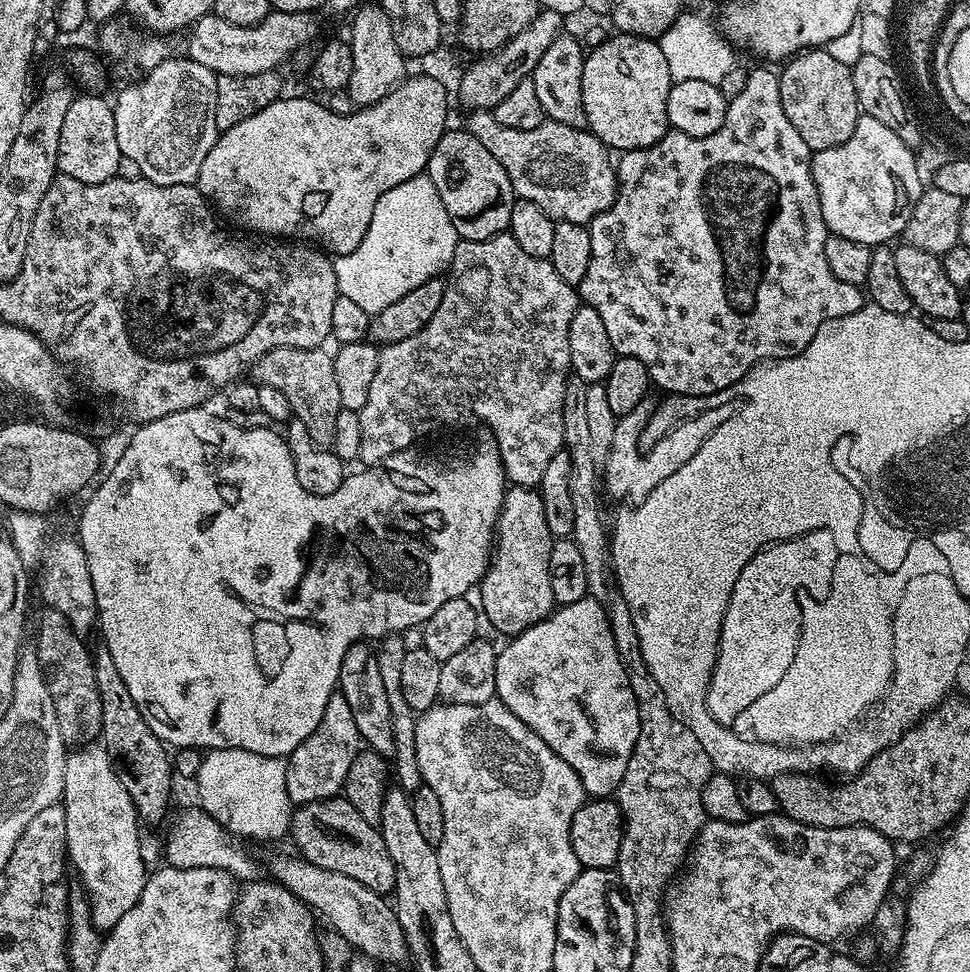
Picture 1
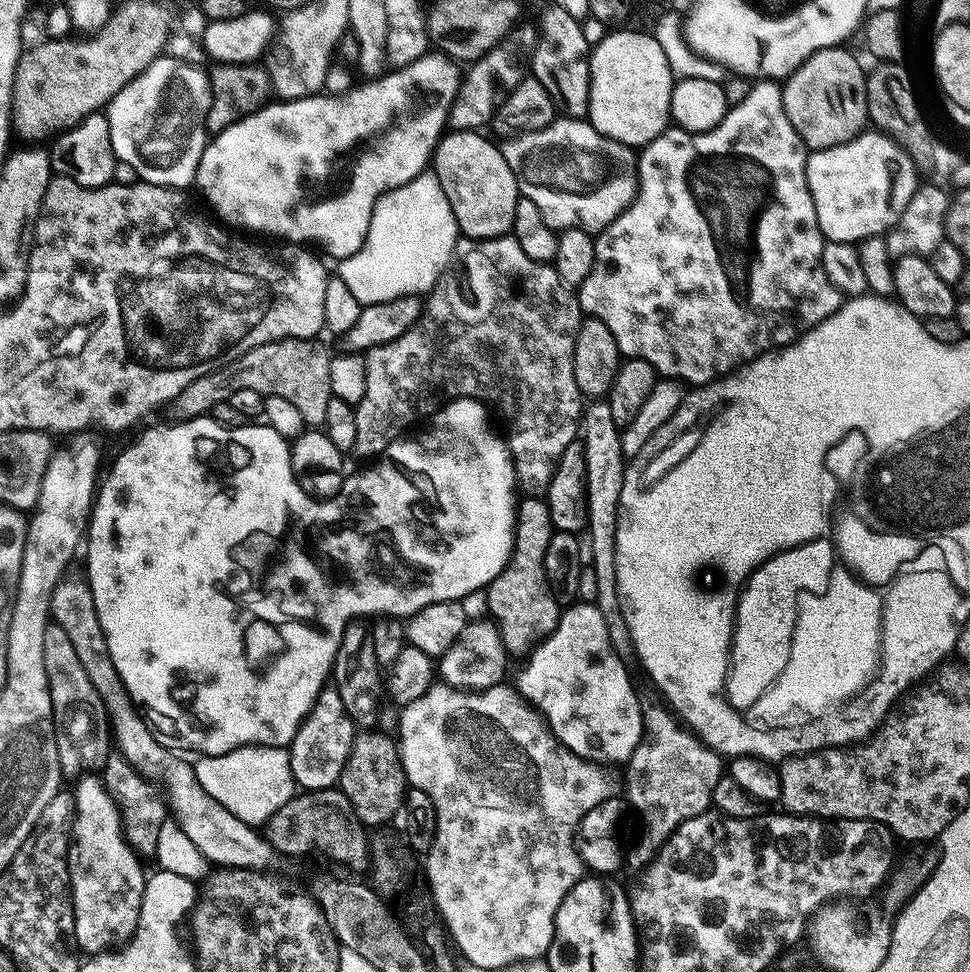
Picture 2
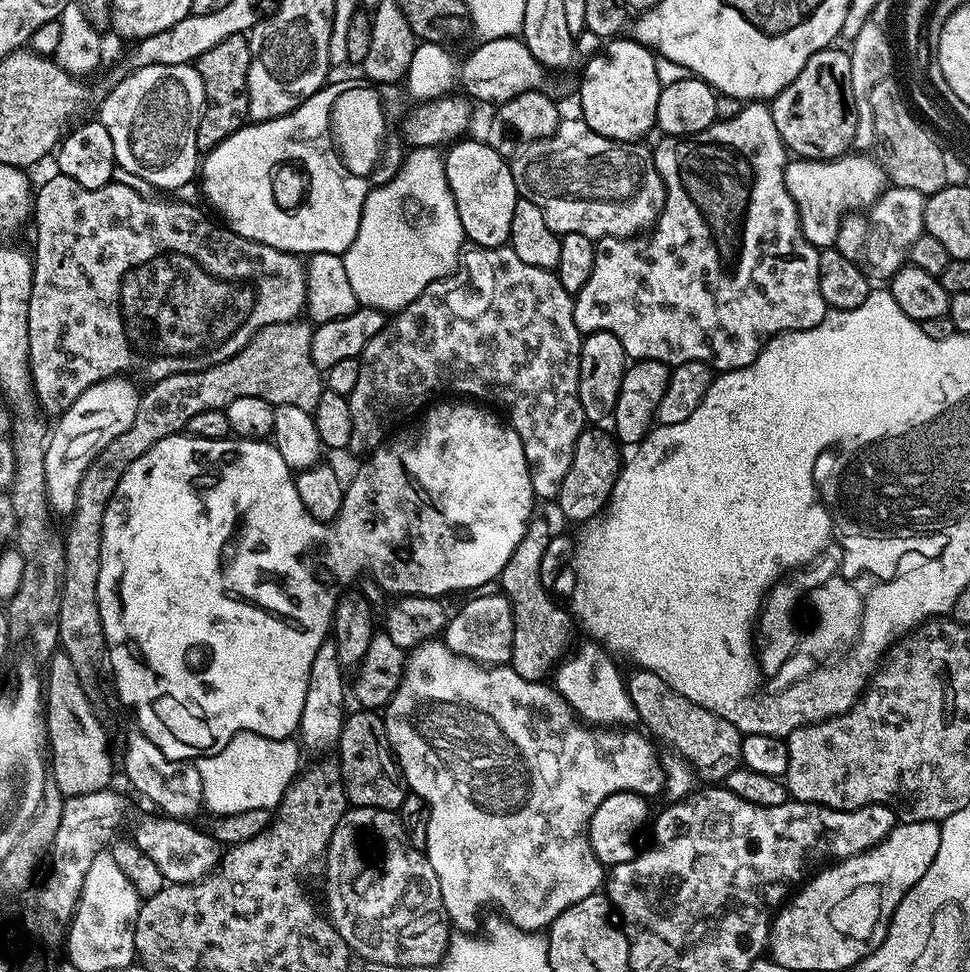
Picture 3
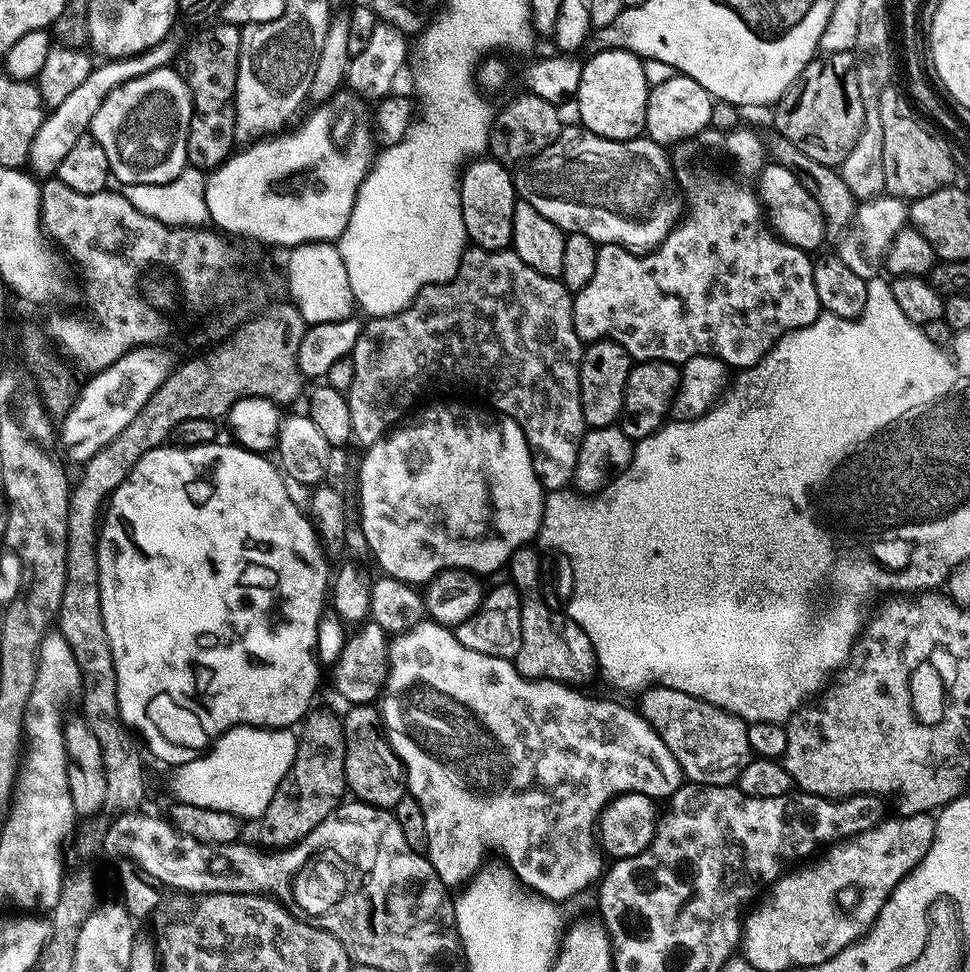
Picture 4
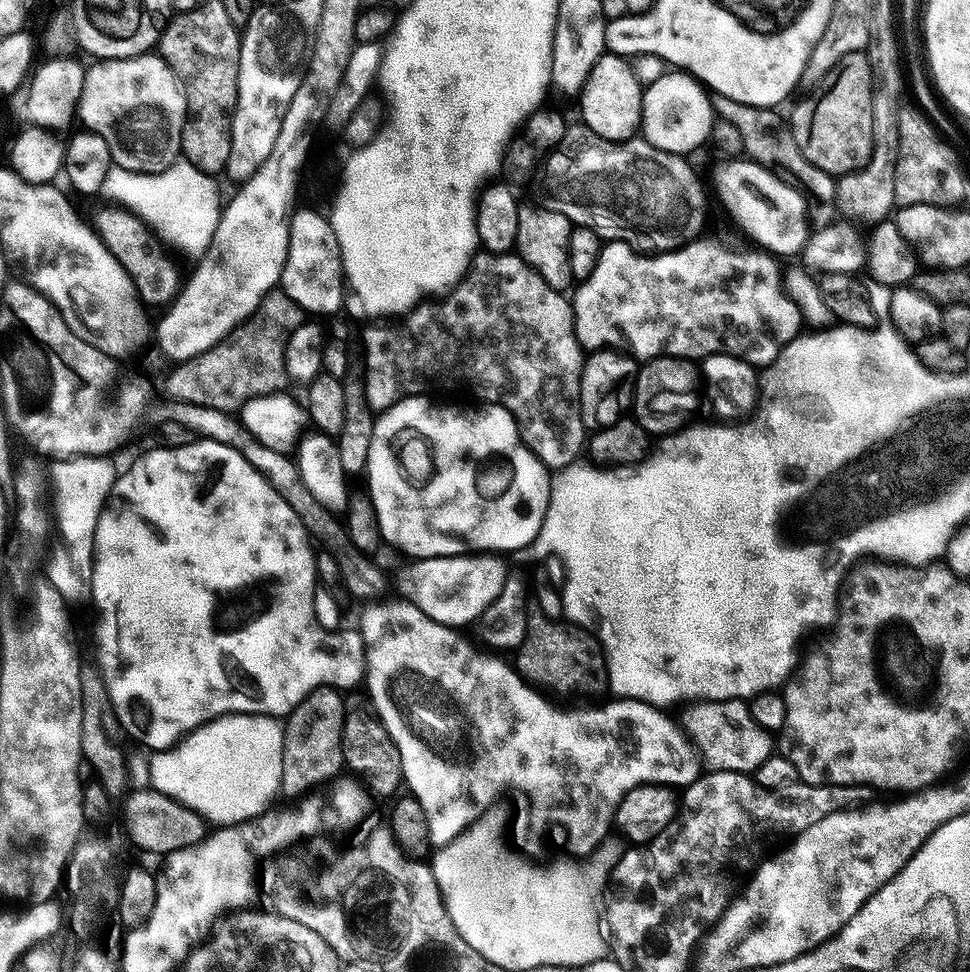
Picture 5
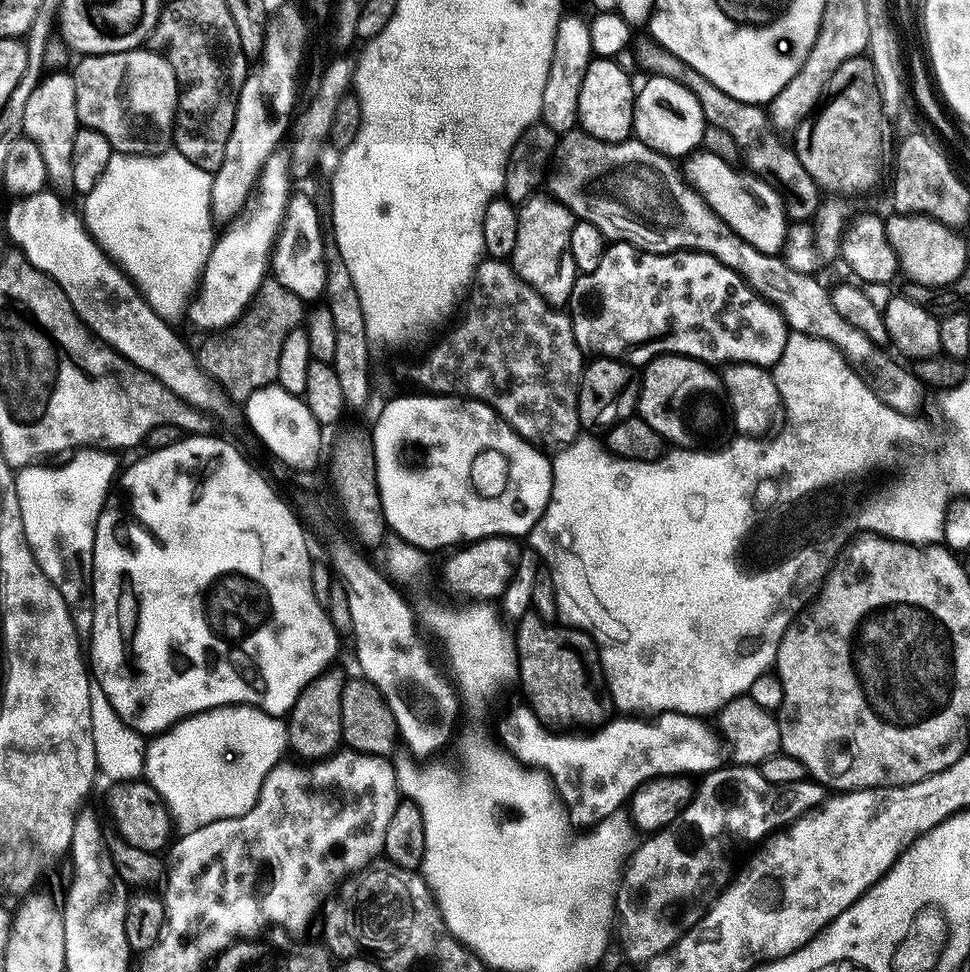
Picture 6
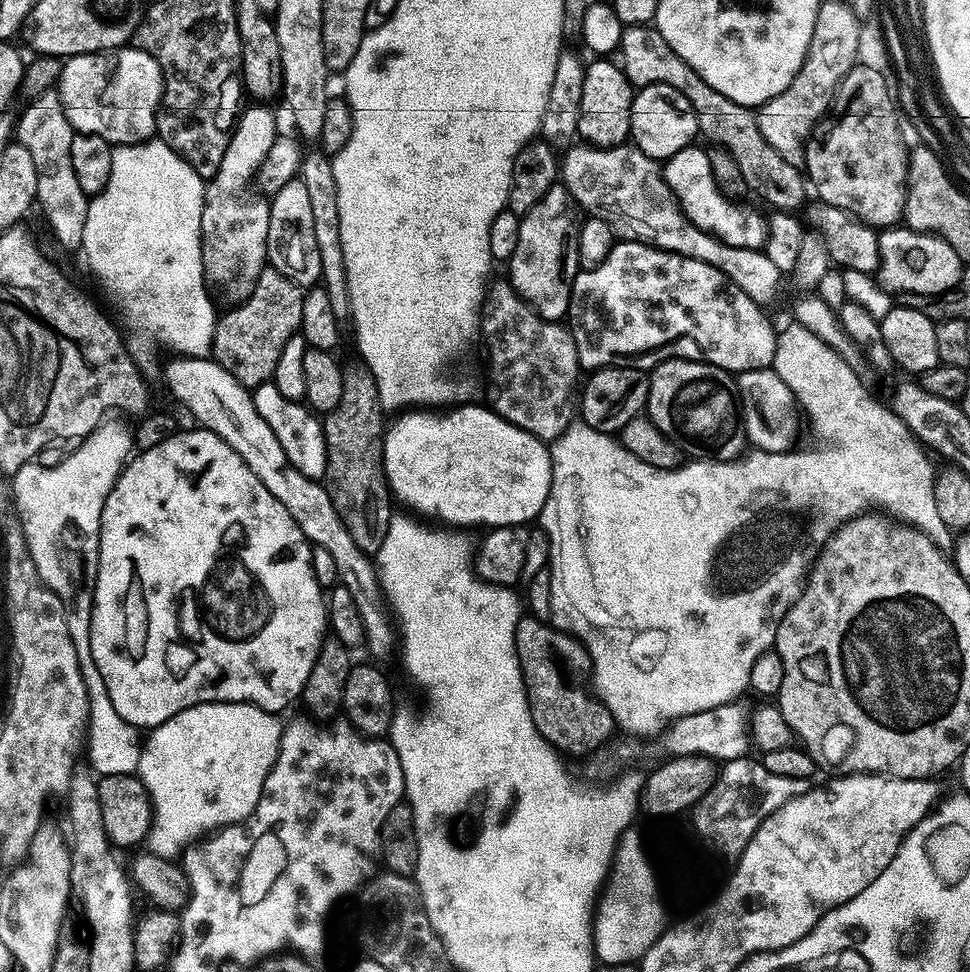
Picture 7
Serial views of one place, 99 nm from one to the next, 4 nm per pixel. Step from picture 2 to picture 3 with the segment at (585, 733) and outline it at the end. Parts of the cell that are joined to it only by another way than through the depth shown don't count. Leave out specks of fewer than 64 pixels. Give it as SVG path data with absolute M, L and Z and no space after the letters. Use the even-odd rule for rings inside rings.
M595 643L573 647L554 668L554 687L569 708L585 725L612 730L617 726L632 726L637 723L634 702L630 702L625 677L620 676L616 664L611 660L609 649Z

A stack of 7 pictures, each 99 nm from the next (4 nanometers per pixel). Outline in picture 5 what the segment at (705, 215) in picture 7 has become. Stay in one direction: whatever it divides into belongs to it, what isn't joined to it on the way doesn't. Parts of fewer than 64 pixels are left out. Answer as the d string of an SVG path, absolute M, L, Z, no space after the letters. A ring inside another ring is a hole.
M732 158L716 172L716 188L720 191L720 200L732 211L732 216L744 227L744 232L748 236L753 236L757 240L755 243L761 249L767 250L777 257L792 256L803 253L806 242L810 235L810 213L808 201L803 194L787 184L783 178L776 175L771 168L763 168L754 160L747 158Z

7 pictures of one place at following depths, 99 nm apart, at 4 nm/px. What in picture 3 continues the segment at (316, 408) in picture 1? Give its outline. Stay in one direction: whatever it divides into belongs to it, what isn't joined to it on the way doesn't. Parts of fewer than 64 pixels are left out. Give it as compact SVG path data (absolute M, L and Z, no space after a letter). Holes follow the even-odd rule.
M297 318L290 322L278 322L266 326L238 354L226 358L218 366L210 366L204 372L183 372L170 378L162 378L140 397L138 414L130 422L130 430L118 434L110 446L90 462L82 482L78 486L78 502L70 520L72 528L63 546L64 579L60 582L60 630L92 630L98 638L104 638L102 618L98 610L98 570L102 566L102 522L106 518L106 506L122 482L122 474L150 446L162 438L183 433L194 414L202 410L227 409L234 398L262 398L273 406L285 404L298 406L298 410L312 412L318 406L318 398L326 390L322 370L312 357L311 323Z

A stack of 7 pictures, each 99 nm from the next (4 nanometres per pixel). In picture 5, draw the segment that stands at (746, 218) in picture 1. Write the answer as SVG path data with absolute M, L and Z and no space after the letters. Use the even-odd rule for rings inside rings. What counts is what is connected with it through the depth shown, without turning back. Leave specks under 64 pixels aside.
M704 239L689 240L687 244L681 244L679 248L664 250L656 254L660 256L639 256L638 253L632 252L631 246L624 240L613 240L605 243L600 250L598 266L594 266L594 274L590 274L590 278L579 281L578 287L575 289L575 292L577 291L576 296L571 297L574 330L581 348L585 350L599 350L602 348L627 350L640 362L652 360L655 356L678 356L680 359L689 362L695 362L695 360L700 362L706 356L725 352L728 356L744 360L747 364L753 366L772 364L774 358L778 358L780 349L790 343L795 336L801 335L802 332L802 327L800 328L800 324L802 325L800 307L786 291L786 276L782 268L780 272L781 261L767 250L757 250L755 247L752 247L753 249L727 248L720 240Z

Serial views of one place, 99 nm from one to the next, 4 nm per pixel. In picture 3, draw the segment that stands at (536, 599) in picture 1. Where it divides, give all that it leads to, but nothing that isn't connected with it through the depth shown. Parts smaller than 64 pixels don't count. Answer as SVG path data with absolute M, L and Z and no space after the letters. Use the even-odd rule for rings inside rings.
M539 518L529 520L522 534L522 542L514 546L514 554L510 554L498 577L499 591L508 600L514 616L514 642L510 666L527 680L543 681L544 675L553 671L569 647L568 635L572 632L572 624L574 628L569 609L559 608L552 601L551 594L544 589L546 575L541 571L542 556L553 535L554 529L546 521Z

